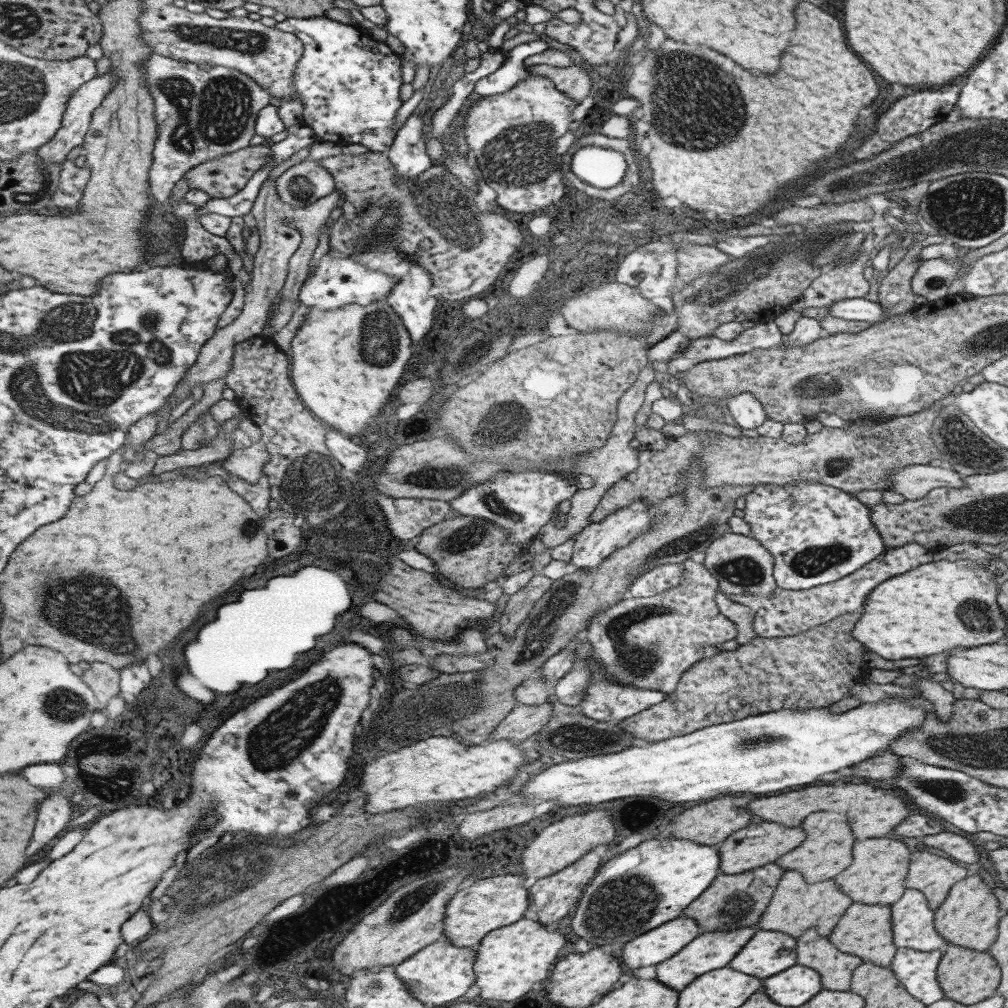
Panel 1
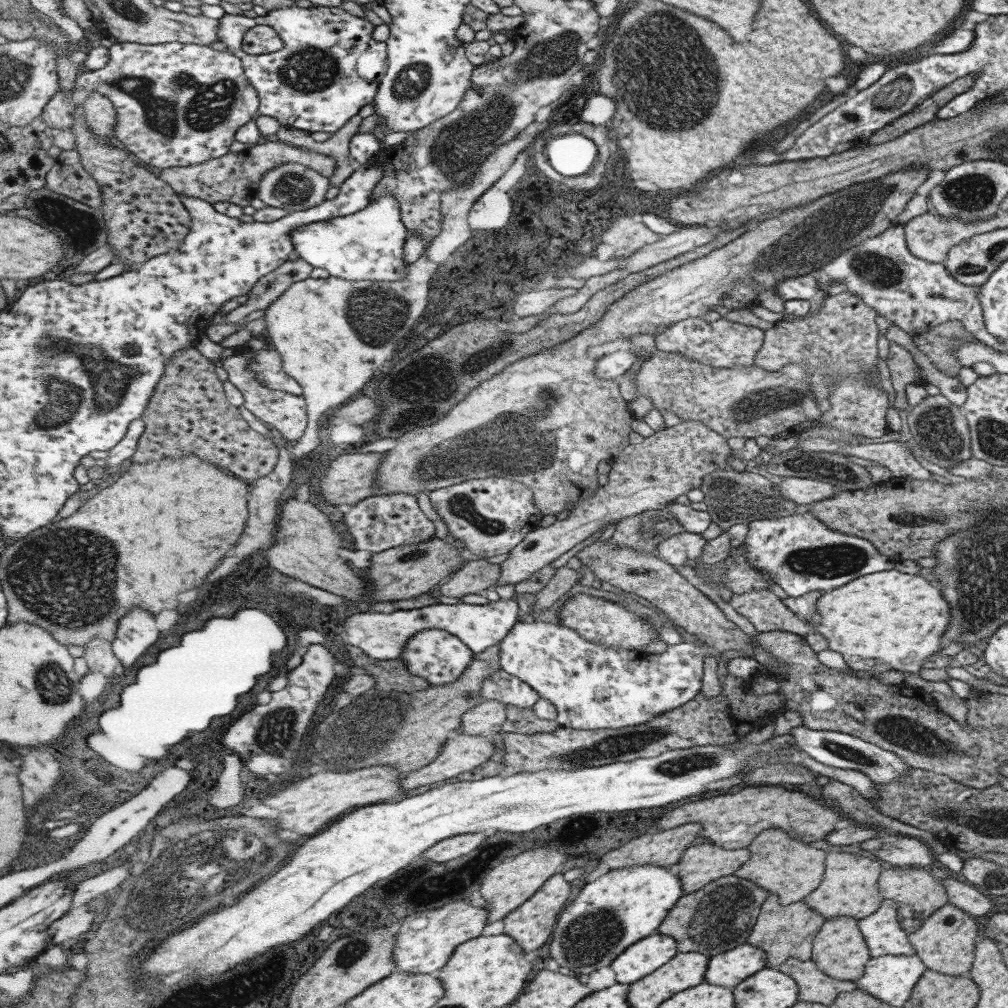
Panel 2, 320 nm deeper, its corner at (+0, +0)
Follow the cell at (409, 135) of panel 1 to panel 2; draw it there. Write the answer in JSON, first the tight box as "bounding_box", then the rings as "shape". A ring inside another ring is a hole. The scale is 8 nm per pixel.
{"bounding_box":[294,194,410,281],"shape":[[[384,194],[363,210],[331,220],[319,221],[294,232],[294,247],[303,260],[325,268],[330,276],[350,281],[398,281],[410,268],[403,260],[410,231],[402,219],[402,207],[394,194]]]}

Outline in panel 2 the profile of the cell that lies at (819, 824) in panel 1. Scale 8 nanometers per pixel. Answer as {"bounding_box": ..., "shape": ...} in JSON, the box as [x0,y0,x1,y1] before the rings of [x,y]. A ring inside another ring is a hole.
{"bounding_box":[732,828,827,906],"shape":[[[778,828],[762,830],[750,840],[750,844],[746,848],[747,851],[751,852],[751,857],[739,866],[739,868],[736,868],[732,874],[737,878],[754,882],[759,888],[765,889],[769,895],[774,894],[781,906],[799,902],[807,894],[813,892],[822,879],[824,871],[823,858],[825,858],[827,851],[824,848],[819,848],[819,850],[811,848],[807,842],[791,838],[784,830],[779,830]]]}

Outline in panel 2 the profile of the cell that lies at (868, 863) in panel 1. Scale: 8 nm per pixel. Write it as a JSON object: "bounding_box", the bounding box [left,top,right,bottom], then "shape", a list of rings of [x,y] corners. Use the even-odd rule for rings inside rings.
{"bounding_box":[802,852,883,921],"shape":[[[829,852],[825,856],[825,866],[820,883],[802,901],[807,902],[807,906],[811,906],[817,914],[825,918],[845,914],[858,921],[873,914],[883,900],[876,885],[877,877],[882,870],[875,860],[845,852]]]}

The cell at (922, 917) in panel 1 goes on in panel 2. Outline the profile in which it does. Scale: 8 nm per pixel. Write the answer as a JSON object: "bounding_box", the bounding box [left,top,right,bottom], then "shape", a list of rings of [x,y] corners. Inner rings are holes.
{"bounding_box":[858,899,915,958],"shape":[[[883,899],[873,914],[858,920],[870,958],[885,954],[915,955],[906,932],[899,926],[896,908],[895,901]]]}

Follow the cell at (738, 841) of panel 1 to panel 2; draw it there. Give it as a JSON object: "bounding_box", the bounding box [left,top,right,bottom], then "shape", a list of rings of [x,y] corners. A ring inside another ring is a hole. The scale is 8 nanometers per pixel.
{"bounding_box":[671,843,751,894],"shape":[[[701,843],[690,846],[671,870],[679,875],[682,892],[686,894],[701,889],[717,878],[731,875],[750,857],[751,852],[747,848],[727,850],[714,843]]]}

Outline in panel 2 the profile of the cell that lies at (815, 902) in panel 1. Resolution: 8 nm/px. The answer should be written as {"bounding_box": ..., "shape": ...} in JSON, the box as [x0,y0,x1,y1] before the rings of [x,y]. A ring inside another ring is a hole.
{"bounding_box":[746,894,825,969],"shape":[[[771,894],[761,903],[760,913],[756,916],[746,942],[751,946],[759,947],[765,953],[764,966],[769,969],[777,968],[791,956],[803,962],[810,958],[813,937],[818,932],[819,926],[823,924],[823,920],[825,920],[823,916],[813,914],[802,900],[791,904],[791,906],[781,906],[778,903],[778,898]]]}

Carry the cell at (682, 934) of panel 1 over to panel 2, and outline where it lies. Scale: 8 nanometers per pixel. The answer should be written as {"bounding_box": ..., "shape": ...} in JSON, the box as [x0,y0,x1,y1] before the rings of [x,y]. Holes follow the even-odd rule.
{"bounding_box":[610,932,678,985],"shape":[[[655,932],[637,941],[625,953],[620,954],[610,967],[617,974],[618,982],[633,985],[661,968],[678,953],[676,939]]]}

